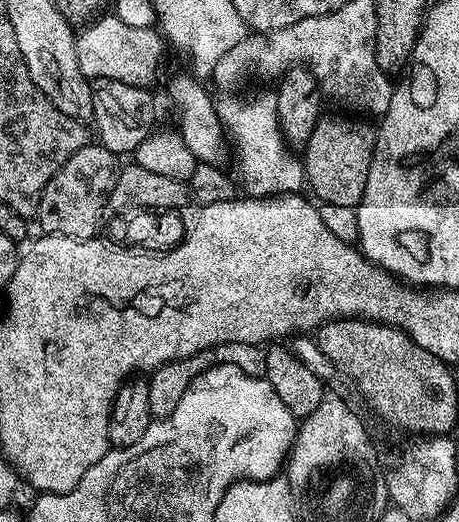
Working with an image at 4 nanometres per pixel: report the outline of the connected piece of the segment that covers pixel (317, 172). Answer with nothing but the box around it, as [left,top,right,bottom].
[303,116,378,208]

